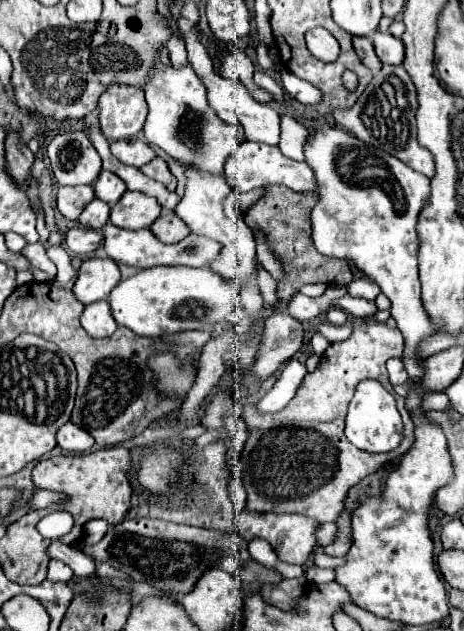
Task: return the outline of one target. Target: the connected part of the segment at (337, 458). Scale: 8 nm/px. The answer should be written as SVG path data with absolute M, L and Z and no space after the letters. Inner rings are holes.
M377 321L359 323L355 325L349 339L331 343L327 347L321 369L305 375L297 395L285 409L273 415L263 415L255 409L255 405L243 407L243 417L249 427L249 439L241 453L241 461L247 463L243 465L247 511L305 515L319 523L329 523L345 507L347 491L353 485L411 449L413 421L405 409L403 397L399 397L399 413L405 425L405 439L399 449L391 453L359 451L353 443L347 441L343 433L347 407L353 399L357 383L363 379L377 379L381 385L387 385L389 393L393 393L385 361L389 357L401 355L403 335L399 329L391 329L385 323ZM261 453L269 453L269 459L265 459L261 467L257 467L261 463Z

